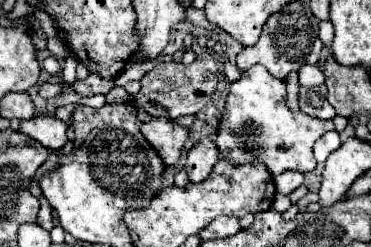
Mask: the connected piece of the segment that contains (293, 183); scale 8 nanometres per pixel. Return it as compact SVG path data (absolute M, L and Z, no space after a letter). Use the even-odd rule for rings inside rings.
M285 171L285 173L281 173L281 175L275 177L275 189L277 189L277 193L289 195L299 185L303 185L303 175L297 173L297 171Z

